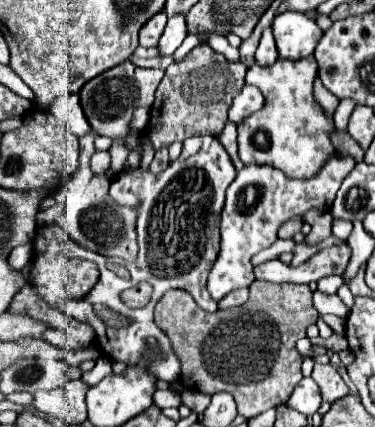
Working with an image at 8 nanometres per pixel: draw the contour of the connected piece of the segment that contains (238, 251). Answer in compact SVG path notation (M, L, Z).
M335 154L323 166L319 176L313 176L311 180L287 180L273 168L245 166L227 188L227 200L221 214L221 252L207 282L211 298L219 302L225 294L237 288L247 288L255 280L251 258L277 240L279 226L293 216L303 216L311 208L329 212L341 182L353 168L355 160L347 154Z

